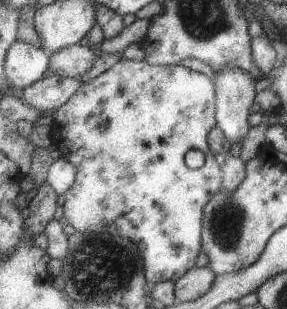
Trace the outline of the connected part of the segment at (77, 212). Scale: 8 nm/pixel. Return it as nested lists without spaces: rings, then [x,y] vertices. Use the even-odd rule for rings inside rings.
[[[119,59],[108,69],[105,69],[95,78],[84,82],[67,102],[49,116],[50,140],[57,147],[60,156],[70,162],[76,170],[75,180],[69,190],[64,192],[65,199],[62,205],[63,222],[69,223],[75,231],[89,233],[94,231],[105,232],[111,236],[127,239],[135,247],[136,256],[139,258],[141,275],[147,282],[158,283],[161,281],[177,280],[189,269],[195,267],[195,259],[201,250],[200,230],[203,205],[206,205],[216,192],[221,191],[221,167],[215,163],[213,153],[208,147],[207,133],[216,125],[214,119],[214,93],[213,81],[203,73],[192,71],[179,64],[175,65],[150,65],[147,61],[134,61]],[[189,149],[199,150],[204,156],[203,165],[196,169],[188,168],[183,161],[185,152]]]

